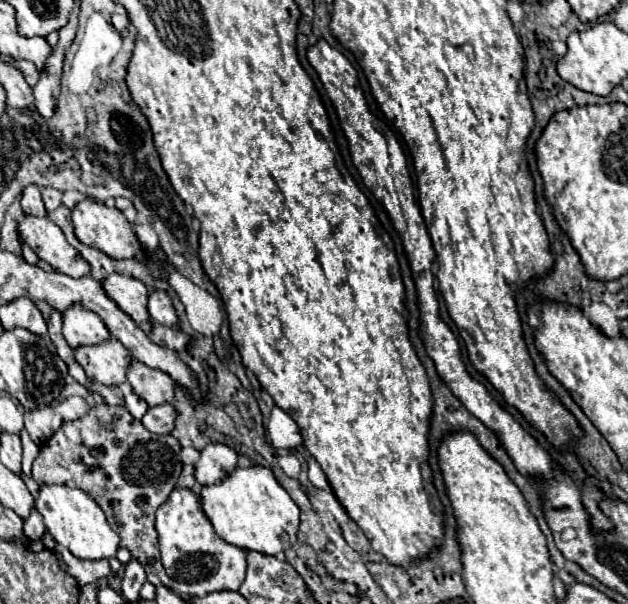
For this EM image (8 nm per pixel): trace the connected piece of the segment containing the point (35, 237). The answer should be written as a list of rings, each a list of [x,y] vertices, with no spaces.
[[[25,214],[19,224],[17,224],[17,232],[19,232],[19,238],[45,262],[49,262],[57,272],[61,274],[67,274],[71,278],[81,278],[81,276],[87,276],[89,274],[89,264],[81,258],[81,254],[65,240],[63,232],[59,230],[59,226],[55,226],[47,216],[39,218],[39,216],[31,216],[31,214]]]

